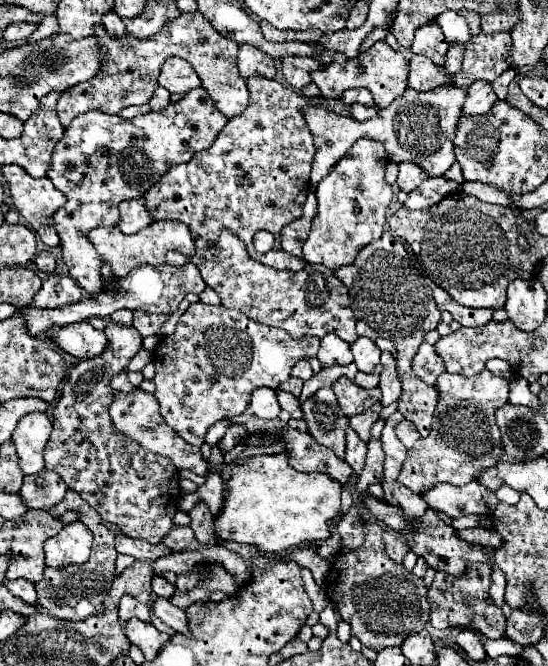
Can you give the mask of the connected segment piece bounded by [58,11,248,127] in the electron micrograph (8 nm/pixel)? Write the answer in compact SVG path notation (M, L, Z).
M198 11L196 13L182 13L174 21L166 23L160 29L160 33L146 37L146 39L138 39L130 33L126 33L120 39L114 39L104 29L104 25L94 25L94 37L98 39L102 65L100 65L96 77L92 77L90 81L74 85L74 89L68 89L60 95L58 117L60 117L60 123L64 127L68 127L68 123L76 115L92 111L92 109L116 115L124 107L148 103L156 91L160 69L162 69L164 61L172 55L186 59L194 67L194 71L202 79L202 87L208 91L214 105L226 117L236 117L248 105L248 89L246 89L246 83L240 77L238 69L236 69L238 45L234 41L222 37L210 25L210 21L206 21L206 17Z

